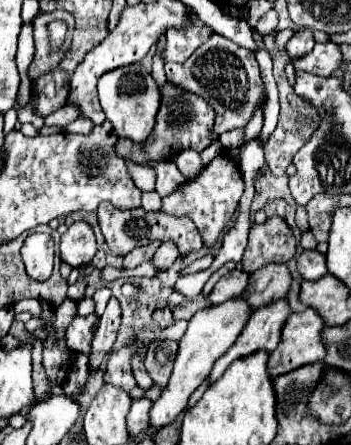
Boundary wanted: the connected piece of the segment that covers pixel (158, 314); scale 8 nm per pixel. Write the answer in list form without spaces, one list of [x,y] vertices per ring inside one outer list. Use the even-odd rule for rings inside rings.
[[[163,307],[163,309],[155,309],[153,311],[153,323],[157,323],[159,327],[169,327],[173,321],[173,315],[171,315],[171,307]]]

